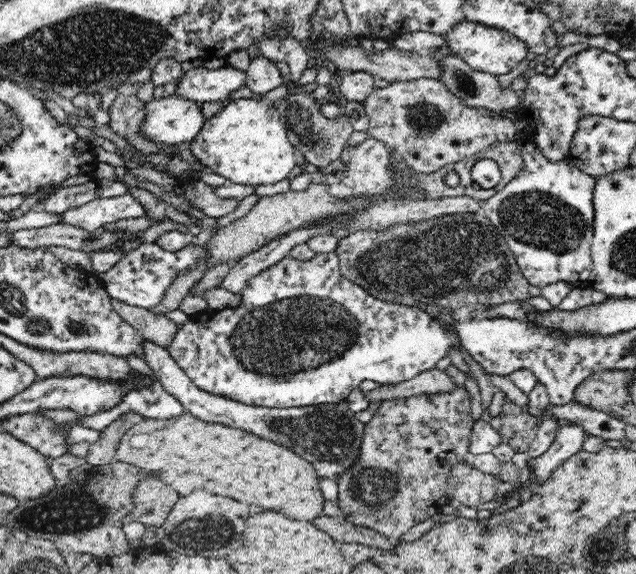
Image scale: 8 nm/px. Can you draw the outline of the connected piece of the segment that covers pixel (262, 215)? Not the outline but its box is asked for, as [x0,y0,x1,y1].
[149,157,428,316]

